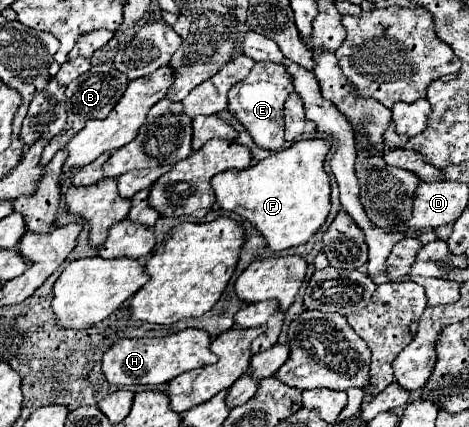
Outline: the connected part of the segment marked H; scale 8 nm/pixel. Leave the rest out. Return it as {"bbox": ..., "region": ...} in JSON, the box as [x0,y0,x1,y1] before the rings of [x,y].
{"bbox":[103,329,217,385],"region":[[[185,329],[163,339],[119,339],[103,355],[103,375],[115,385],[159,385],[181,373],[217,363],[209,349],[211,337],[201,329]]]}

